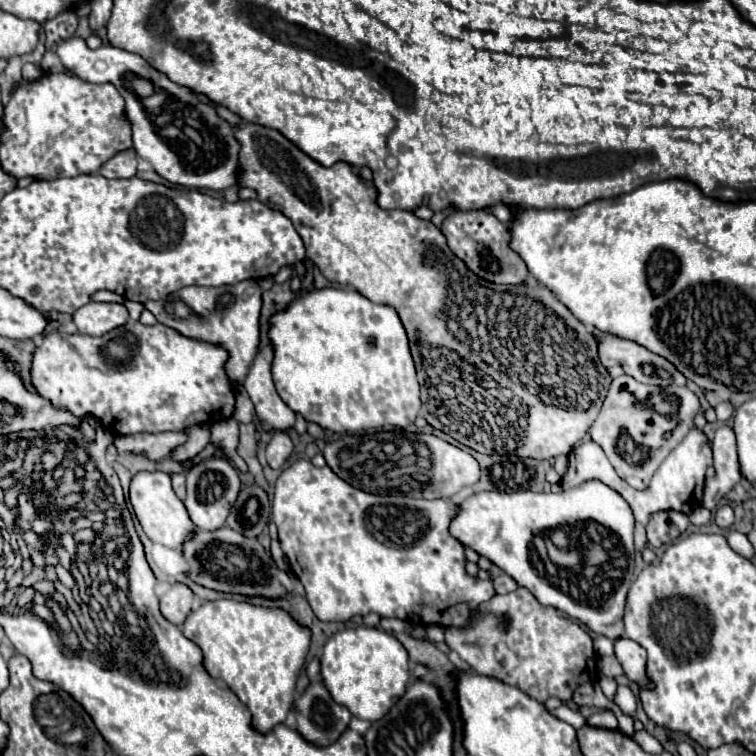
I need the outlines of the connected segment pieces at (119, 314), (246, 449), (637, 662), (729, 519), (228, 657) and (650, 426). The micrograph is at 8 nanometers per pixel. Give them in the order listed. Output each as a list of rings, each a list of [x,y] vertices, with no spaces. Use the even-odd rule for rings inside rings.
[[[86,303],[74,313],[74,325],[80,333],[102,337],[104,333],[122,327],[128,321],[128,311],[120,303]]]
[[[257,421],[249,424],[239,424],[240,440],[237,452],[247,463],[249,471],[254,476],[254,482],[267,491],[269,485],[263,475],[263,468],[257,459],[256,426]]]
[[[618,639],[614,643],[616,657],[624,669],[624,675],[640,689],[652,689],[652,681],[646,675],[646,651],[630,639]]]
[[[728,505],[718,507],[716,515],[714,515],[714,523],[718,527],[722,527],[722,529],[730,529],[732,523],[734,523],[734,511],[732,511],[732,507],[728,507]]]
[[[218,599],[192,611],[182,623],[182,631],[202,649],[206,671],[224,681],[246,703],[258,731],[268,733],[278,723],[284,723],[294,703],[296,677],[310,649],[312,633],[308,627],[294,621],[284,609]]]
[[[620,375],[612,381],[610,389],[608,389],[608,395],[606,395],[606,401],[602,405],[602,411],[598,415],[598,419],[594,421],[592,429],[590,429],[590,435],[592,435],[592,441],[598,443],[604,453],[608,455],[612,467],[616,469],[616,473],[628,481],[632,487],[648,487],[654,471],[658,469],[658,465],[666,459],[666,455],[686,437],[686,433],[694,427],[694,417],[700,413],[700,401],[696,397],[696,393],[692,393],[688,387],[676,387],[676,385],[670,385],[670,387],[656,387],[656,385],[644,385],[644,383],[638,383],[636,379],[632,379],[630,375]],[[660,391],[666,391],[666,393],[672,393],[678,397],[680,401],[680,409],[678,409],[678,417],[666,417],[666,415],[658,415],[654,409],[648,409],[646,407],[646,401],[652,393],[660,393]],[[622,435],[628,435],[634,439],[634,443],[650,449],[650,457],[648,459],[642,459],[638,465],[632,465],[632,463],[626,463],[618,451],[616,451],[616,443]]]

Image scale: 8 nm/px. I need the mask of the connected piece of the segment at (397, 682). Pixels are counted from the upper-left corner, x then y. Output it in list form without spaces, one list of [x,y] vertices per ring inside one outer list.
[[[352,627],[338,631],[328,639],[322,653],[322,679],[334,695],[334,701],[366,721],[382,719],[390,707],[404,695],[410,683],[408,653],[392,635],[376,627]]]

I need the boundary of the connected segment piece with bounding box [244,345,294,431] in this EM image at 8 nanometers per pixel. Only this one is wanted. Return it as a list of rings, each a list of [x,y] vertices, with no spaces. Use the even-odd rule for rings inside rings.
[[[266,345],[256,355],[254,365],[252,365],[250,373],[246,375],[244,389],[256,407],[262,427],[266,431],[268,429],[286,431],[288,427],[294,425],[294,411],[278,397],[278,393],[274,389],[272,375],[270,375],[272,359],[274,359],[274,349],[272,349],[272,345]]]

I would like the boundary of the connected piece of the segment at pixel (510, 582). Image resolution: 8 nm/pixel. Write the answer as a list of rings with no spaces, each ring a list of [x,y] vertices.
[[[506,573],[492,577],[492,581],[494,581],[496,593],[500,593],[500,595],[502,595],[502,593],[512,593],[512,591],[518,589],[518,583],[516,583],[510,575],[506,575]]]

